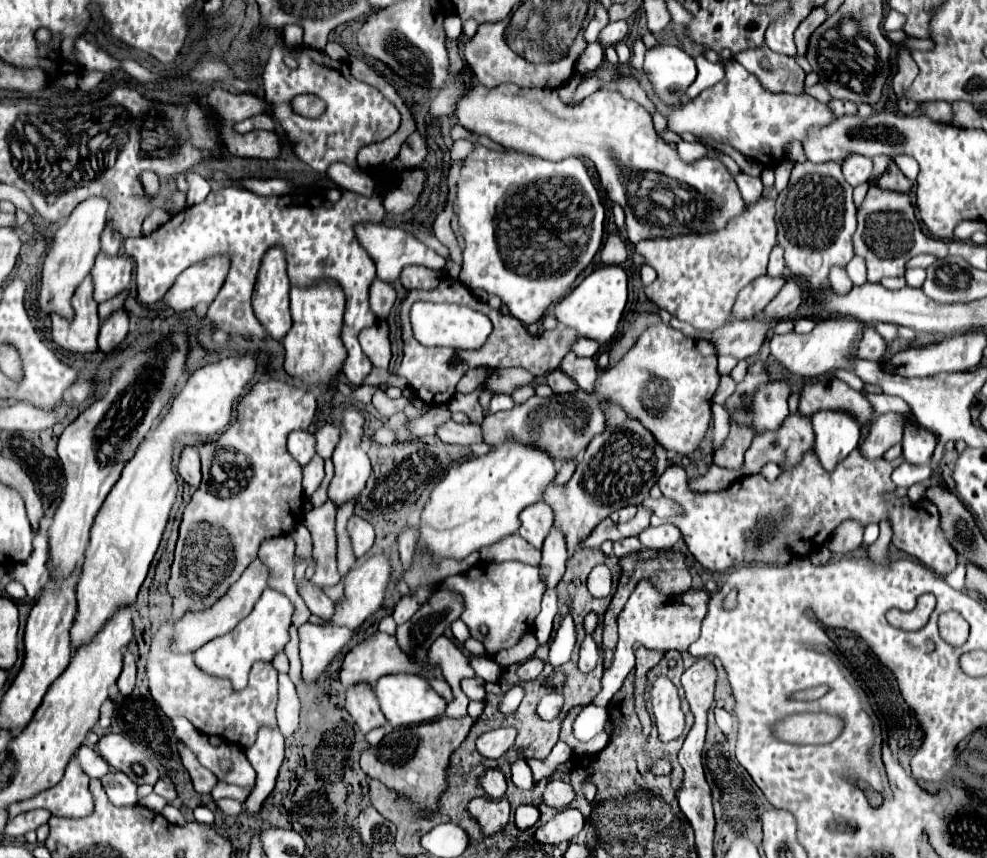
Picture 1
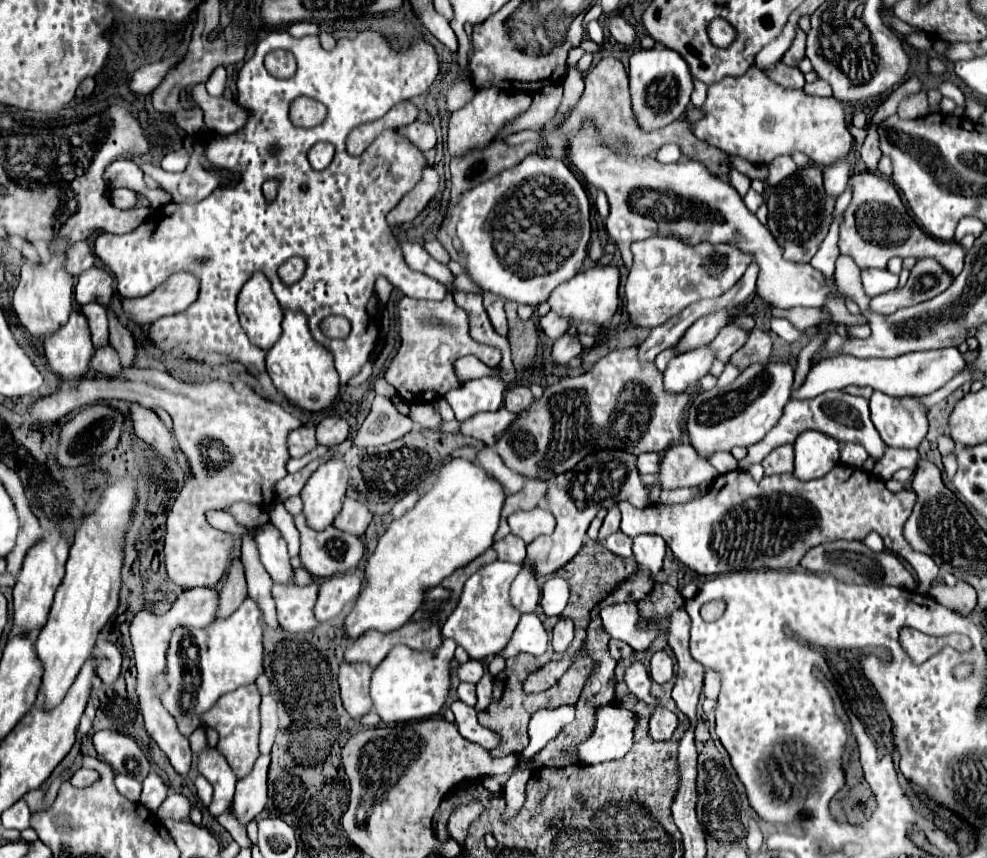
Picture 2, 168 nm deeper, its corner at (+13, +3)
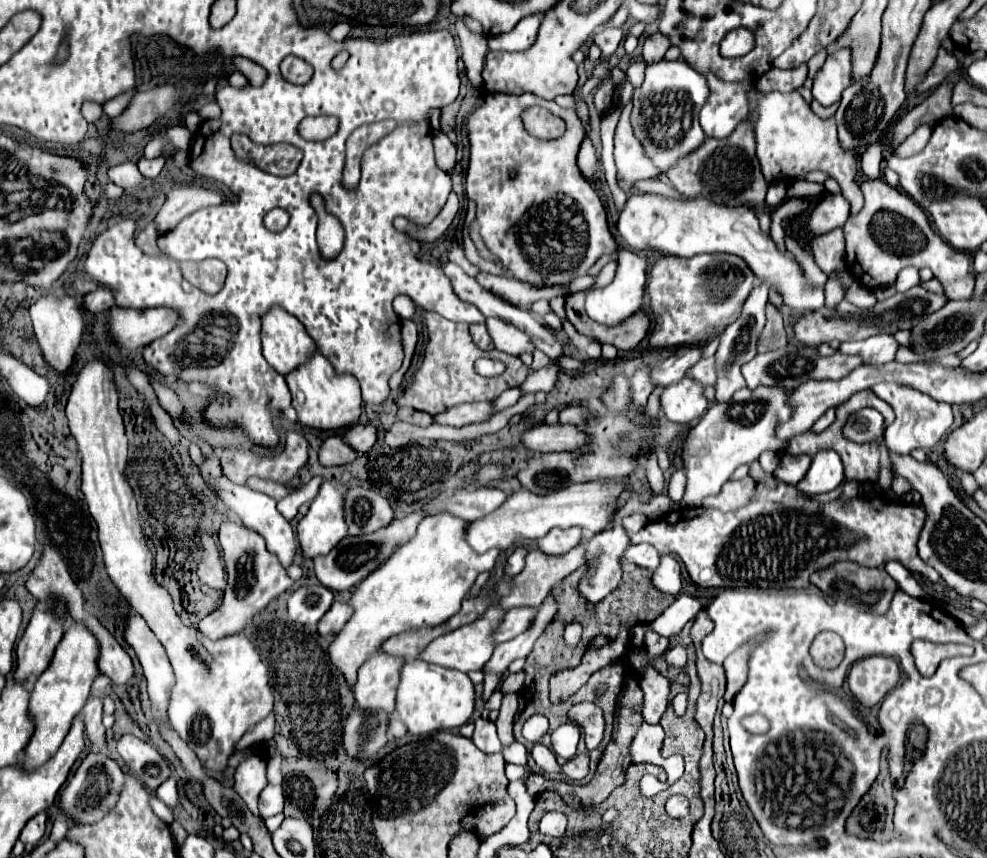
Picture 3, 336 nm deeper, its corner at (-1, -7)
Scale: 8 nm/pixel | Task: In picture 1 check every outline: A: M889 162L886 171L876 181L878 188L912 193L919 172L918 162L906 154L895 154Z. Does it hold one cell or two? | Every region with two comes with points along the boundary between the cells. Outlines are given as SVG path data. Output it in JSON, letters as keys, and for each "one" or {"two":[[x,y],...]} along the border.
{"A":{"two":[[893,158],[892,160],[899,170],[913,183]]}}

